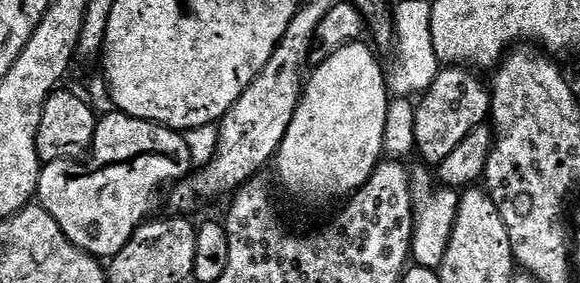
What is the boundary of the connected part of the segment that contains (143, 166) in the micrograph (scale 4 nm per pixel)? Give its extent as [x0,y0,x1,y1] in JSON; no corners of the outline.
[36,112,191,260]

